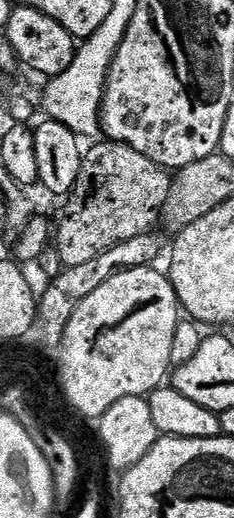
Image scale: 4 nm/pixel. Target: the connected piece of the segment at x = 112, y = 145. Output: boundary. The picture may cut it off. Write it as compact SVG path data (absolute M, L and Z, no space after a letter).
M106 139L104 143L95 145L90 152L88 149L82 155L79 178L68 201L69 213L62 218L61 225L58 228L56 225L55 228L55 247L65 268L84 265L128 239L152 233L157 228L157 219L160 216L162 219L163 213L169 207L169 201L173 198L175 180L166 169L151 162L151 158L146 158L144 154L139 154L139 150L131 150L131 146L117 144L111 139Z

